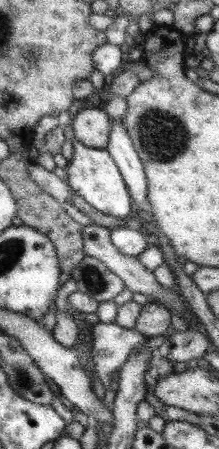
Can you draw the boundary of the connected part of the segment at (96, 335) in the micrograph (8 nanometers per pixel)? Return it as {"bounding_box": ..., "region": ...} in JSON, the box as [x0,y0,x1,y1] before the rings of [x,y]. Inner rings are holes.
{"bounding_box":[91,322,145,388],"region":[[[100,322],[91,325],[91,335],[93,367],[101,384],[108,388],[111,372],[120,368],[131,349],[145,336],[115,323]]]}

